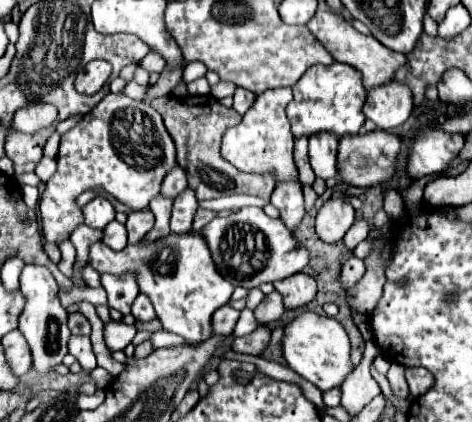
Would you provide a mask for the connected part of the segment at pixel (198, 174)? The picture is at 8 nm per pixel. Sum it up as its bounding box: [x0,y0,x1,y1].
[152,95,276,201]

